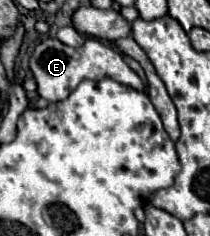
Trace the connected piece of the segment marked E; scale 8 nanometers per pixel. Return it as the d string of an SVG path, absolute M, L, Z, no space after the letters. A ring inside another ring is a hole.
M86 36L84 44L80 48L70 48L64 46L62 42L50 38L44 40L42 44L36 46L32 58L30 58L30 70L38 82L38 94L50 102L58 102L64 100L70 90L74 90L82 80L90 78L90 80L102 80L102 78L110 78L116 80L124 86L130 86L134 90L144 90L144 82L138 78L138 74L124 62L124 56L110 44L104 44L98 38L90 38Z

